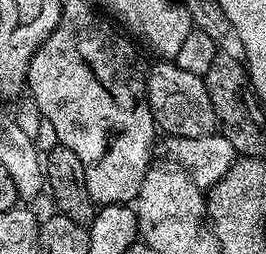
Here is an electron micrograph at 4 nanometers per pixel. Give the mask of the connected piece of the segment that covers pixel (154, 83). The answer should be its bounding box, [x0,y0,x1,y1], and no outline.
[146,59,217,139]

